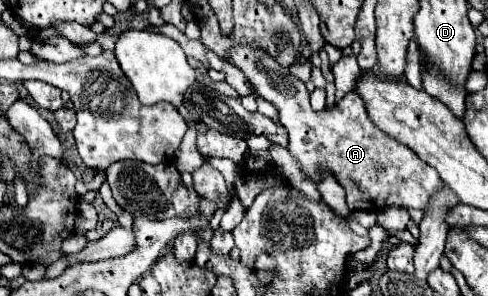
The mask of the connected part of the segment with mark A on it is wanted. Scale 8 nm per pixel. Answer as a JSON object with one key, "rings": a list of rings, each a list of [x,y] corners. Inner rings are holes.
{"rings":[[[239,46],[229,50],[227,60],[249,78],[257,96],[269,100],[279,110],[281,122],[289,132],[289,154],[301,162],[303,172],[313,182],[319,182],[321,168],[331,170],[345,188],[351,210],[385,210],[389,206],[427,208],[431,194],[441,186],[439,174],[405,144],[375,128],[369,122],[363,100],[355,92],[349,92],[331,110],[315,112],[309,104],[305,84],[293,78],[267,52],[253,46]]]}

